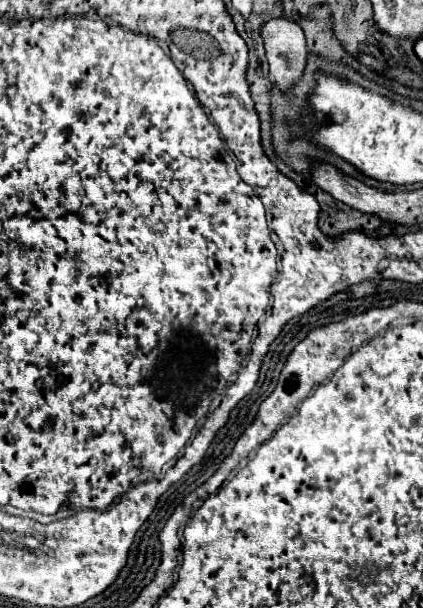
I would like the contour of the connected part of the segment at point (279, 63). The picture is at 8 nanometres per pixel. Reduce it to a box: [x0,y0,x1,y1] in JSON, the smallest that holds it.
[260,19,306,89]

